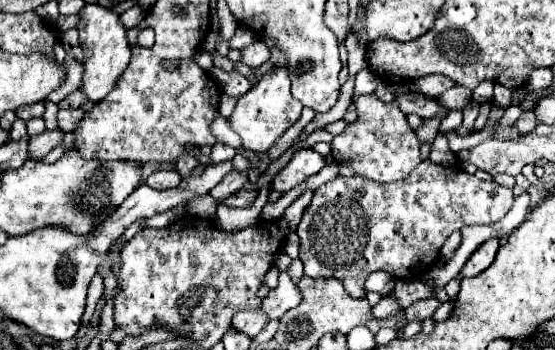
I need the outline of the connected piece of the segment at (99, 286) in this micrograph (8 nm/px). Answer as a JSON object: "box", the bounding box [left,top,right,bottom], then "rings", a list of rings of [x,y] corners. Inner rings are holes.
{"box":[83,273,103,323],"rings":[[[97,273],[89,285],[89,295],[87,295],[87,307],[85,307],[85,315],[83,315],[83,323],[95,313],[95,305],[99,301],[99,297],[103,295],[103,277]]]}

